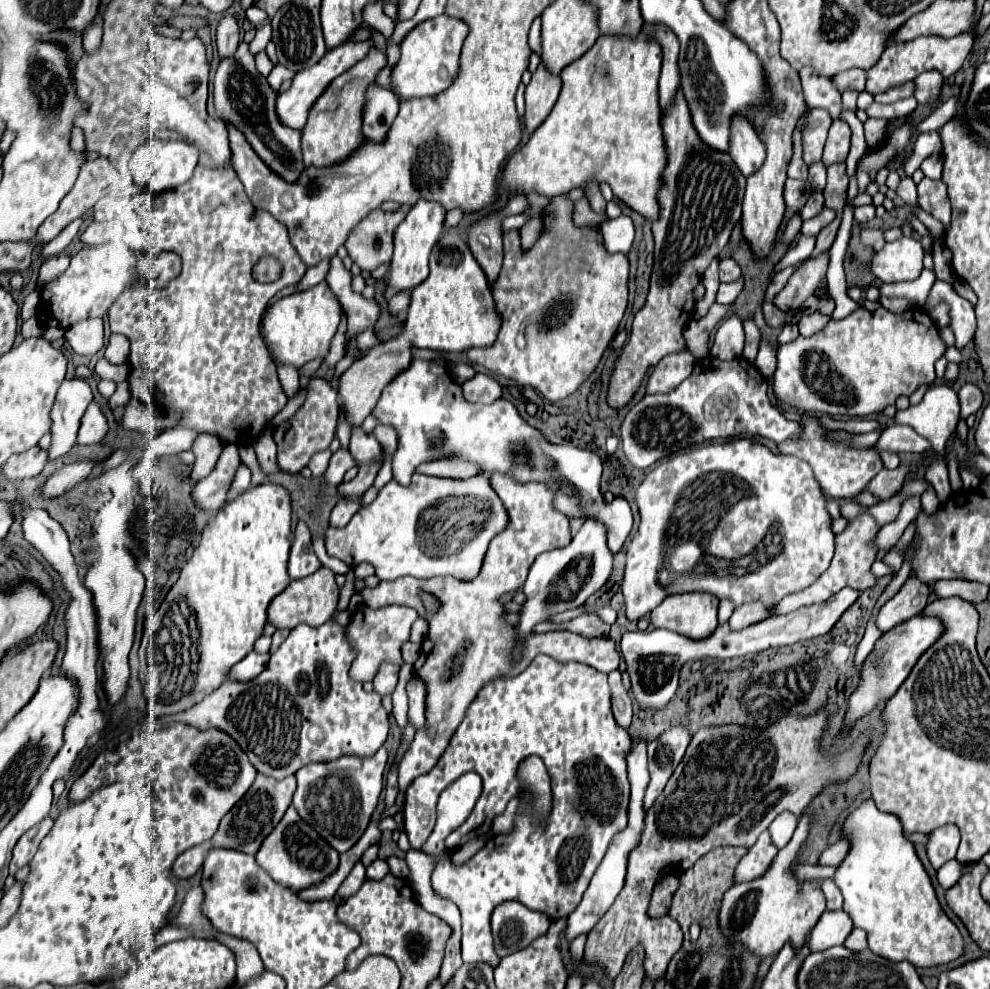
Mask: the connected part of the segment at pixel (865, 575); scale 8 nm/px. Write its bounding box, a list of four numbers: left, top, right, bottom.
[776,513,880,615]

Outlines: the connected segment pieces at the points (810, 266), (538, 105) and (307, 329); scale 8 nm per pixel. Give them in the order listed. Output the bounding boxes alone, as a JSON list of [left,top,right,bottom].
[[774,253,828,311],[524,63,560,133],[266,281,342,369]]

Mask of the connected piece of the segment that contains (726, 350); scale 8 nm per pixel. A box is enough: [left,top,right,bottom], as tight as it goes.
[710,313,744,359]

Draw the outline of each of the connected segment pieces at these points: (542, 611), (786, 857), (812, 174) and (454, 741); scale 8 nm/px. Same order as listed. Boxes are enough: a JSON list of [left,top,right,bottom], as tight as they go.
[[516,517,612,635],[720,813,826,959],[808,163,826,191],[404,655,632,967]]

